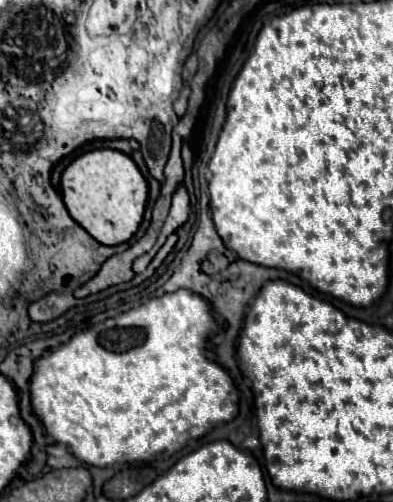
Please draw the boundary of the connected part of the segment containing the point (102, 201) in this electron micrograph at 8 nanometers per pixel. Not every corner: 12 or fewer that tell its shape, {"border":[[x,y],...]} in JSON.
{"border":[[118,150],[62,174],[72,218],[106,246],[128,242],[148,182]]}

